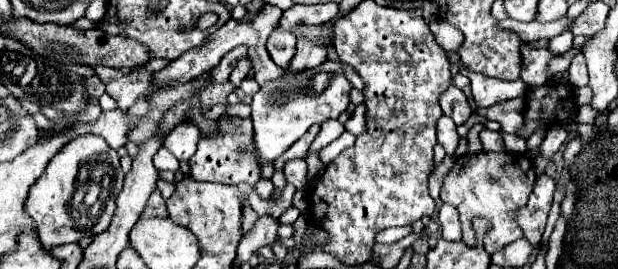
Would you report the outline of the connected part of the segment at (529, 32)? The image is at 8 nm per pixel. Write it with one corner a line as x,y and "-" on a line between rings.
562,17
558,21
550,21
550,23
540,23
540,21
520,23
514,19
504,19
504,21
500,21
500,29
514,31
522,41
538,41
542,37
556,37
564,31
570,31
572,21
568,21
566,17

